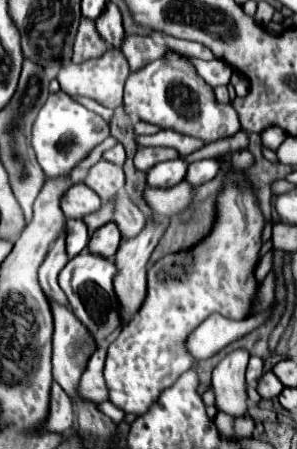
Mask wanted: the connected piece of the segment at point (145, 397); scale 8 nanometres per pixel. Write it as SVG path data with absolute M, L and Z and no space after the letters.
M241 177L227 179L217 209L219 215L211 235L195 249L167 255L149 267L147 297L141 309L109 345L105 361L109 401L125 413L145 415L155 399L195 363L183 341L199 323L213 313L243 319L251 307L257 293L253 269L261 249L263 215Z

